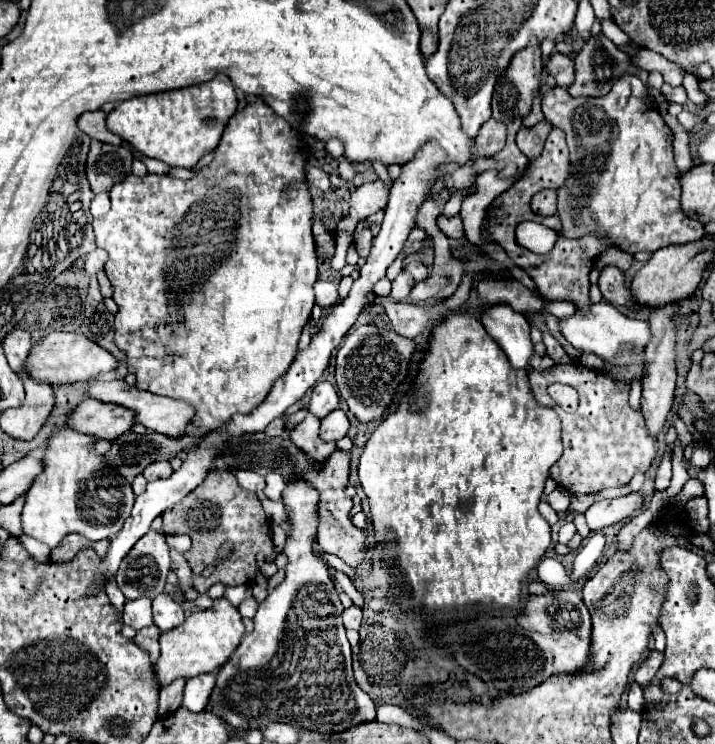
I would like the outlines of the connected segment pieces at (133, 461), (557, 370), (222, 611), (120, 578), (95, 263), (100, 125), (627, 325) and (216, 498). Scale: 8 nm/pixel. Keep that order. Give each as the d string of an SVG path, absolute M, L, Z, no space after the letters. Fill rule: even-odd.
M130 431L112 441L112 449L106 453L106 459L112 465L118 465L118 473L132 481L138 473L144 471L144 467L148 467L148 463L176 457L180 451L192 449L196 441L198 437L190 435L172 439L152 431L148 431L146 435Z
M582 363L552 365L546 371L530 371L530 385L540 405L552 407L562 419L564 453L552 465L550 477L568 493L598 493L606 487L626 485L636 473L646 473L656 459L658 439L646 429L640 411L628 405L628 391L618 389L616 383L602 371L584 367ZM550 383L566 383L580 395L580 405L572 415L566 415L548 395Z
M226 597L216 599L210 609L194 611L180 627L160 635L162 655L156 663L156 677L160 687L170 685L178 677L196 677L200 673L216 671L224 663L224 659L230 659L232 651L240 645L242 637L242 617Z
M148 531L134 547L132 551L122 559L120 569L116 573L118 587L128 599L138 599L138 597L148 597L154 599L164 591L166 577L170 571L170 547L164 541L164 535L158 535L154 531Z
M96 249L96 251L92 251L90 255L86 255L86 265L84 265L86 273L88 273L88 275L96 275L98 271L102 271L106 259L108 259L108 255L106 255L102 249Z
M102 109L92 111L92 113L84 113L78 119L78 127L92 139L98 139L98 141L104 141L104 143L110 143L110 145L120 145L122 139L106 129L106 115L108 113L102 111Z
M600 301L600 303L592 305L586 313L576 311L574 315L570 315L570 319L560 319L558 327L560 327L560 333L564 335L564 339L568 339L576 349L580 349L584 353L600 355L604 361L614 361L618 349L624 343L630 343L632 347L644 349L646 343L650 341L650 329L648 329L646 321L630 319L606 301Z
M210 471L202 485L198 485L192 495L186 495L176 507L164 511L164 533L166 535L190 535L192 547L184 553L194 575L200 575L208 565L218 559L218 547L226 541L234 543L234 551L230 559L218 561L216 571L202 581L194 581L192 587L198 593L206 593L214 583L224 583L228 587L234 585L252 585L258 573L256 555L272 553L274 545L270 539L270 523L266 513L254 493L244 491L238 485L238 479L230 471Z

